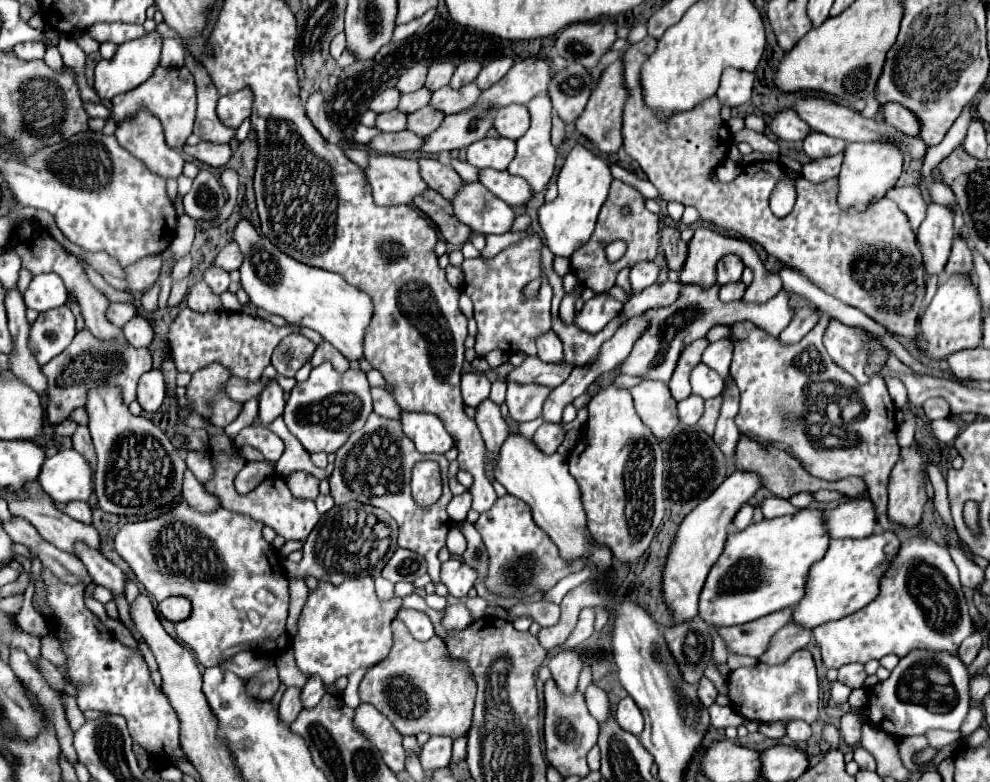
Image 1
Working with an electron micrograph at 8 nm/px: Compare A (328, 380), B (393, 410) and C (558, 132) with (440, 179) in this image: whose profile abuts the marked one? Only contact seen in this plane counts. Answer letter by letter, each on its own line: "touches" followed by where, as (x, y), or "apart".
A: apart
B: apart
C: apart

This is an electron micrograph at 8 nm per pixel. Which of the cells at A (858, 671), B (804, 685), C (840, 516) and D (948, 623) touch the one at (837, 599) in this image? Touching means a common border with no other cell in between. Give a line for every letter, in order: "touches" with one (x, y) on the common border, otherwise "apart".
A: apart
B: apart
C: touches (853, 538)
D: touches (869, 601)

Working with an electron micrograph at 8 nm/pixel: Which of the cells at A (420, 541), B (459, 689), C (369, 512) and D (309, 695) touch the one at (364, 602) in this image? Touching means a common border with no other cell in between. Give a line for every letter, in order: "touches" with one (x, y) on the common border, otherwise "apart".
A: apart
B: touches (391, 649)
C: touches (345, 579)
D: touches (319, 677)

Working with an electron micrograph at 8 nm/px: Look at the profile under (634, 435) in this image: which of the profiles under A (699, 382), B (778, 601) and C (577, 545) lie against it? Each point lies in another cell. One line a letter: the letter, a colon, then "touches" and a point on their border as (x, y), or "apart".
A: apart
B: apart
C: touches (585, 513)

